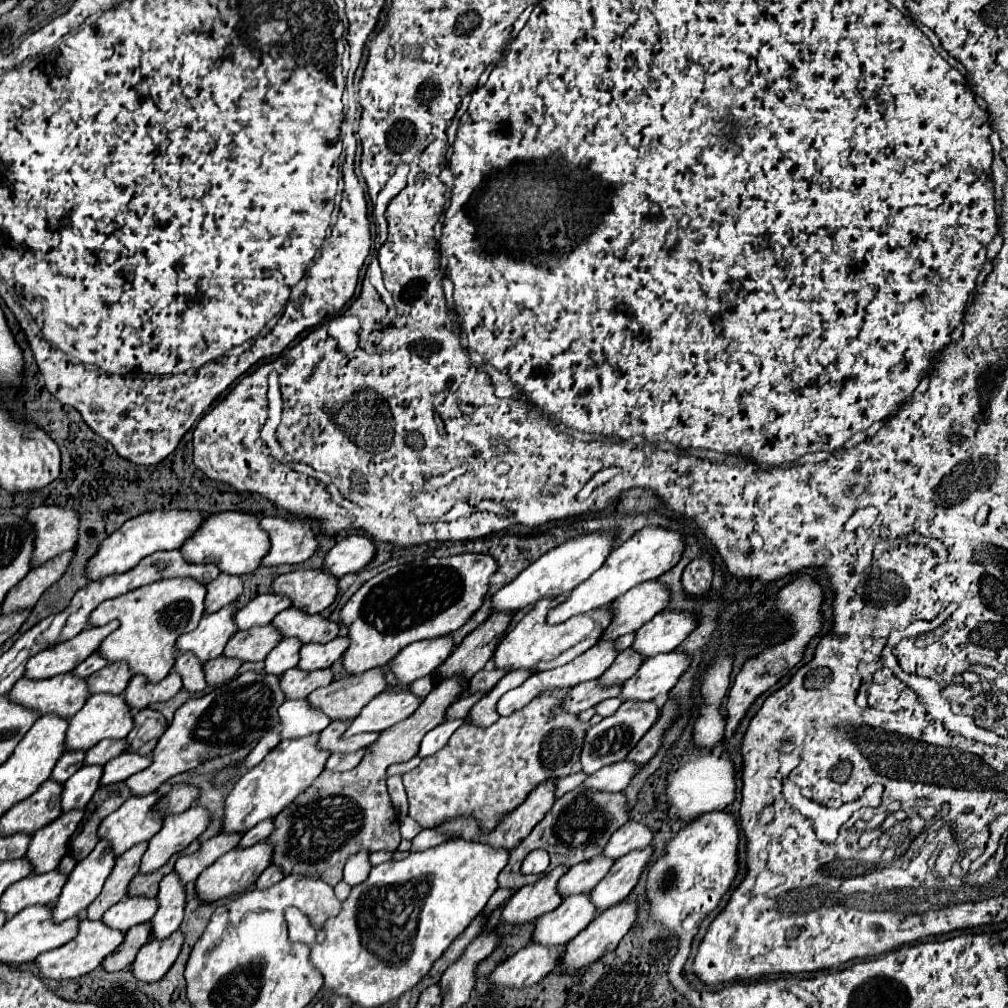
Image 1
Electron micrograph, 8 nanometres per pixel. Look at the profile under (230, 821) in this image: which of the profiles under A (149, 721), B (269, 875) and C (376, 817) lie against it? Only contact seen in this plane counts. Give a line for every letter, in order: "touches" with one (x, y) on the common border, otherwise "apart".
A: apart
B: apart
C: touches (297, 795)

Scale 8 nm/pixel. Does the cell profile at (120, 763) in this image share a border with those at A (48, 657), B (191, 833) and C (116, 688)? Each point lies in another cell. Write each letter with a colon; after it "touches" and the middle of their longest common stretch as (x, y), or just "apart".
A: apart
B: apart
C: apart

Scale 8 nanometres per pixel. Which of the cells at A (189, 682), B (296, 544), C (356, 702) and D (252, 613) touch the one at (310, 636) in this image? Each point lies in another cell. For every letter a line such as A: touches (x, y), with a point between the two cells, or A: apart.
A: apart
B: apart
C: apart
D: touches (279, 612)

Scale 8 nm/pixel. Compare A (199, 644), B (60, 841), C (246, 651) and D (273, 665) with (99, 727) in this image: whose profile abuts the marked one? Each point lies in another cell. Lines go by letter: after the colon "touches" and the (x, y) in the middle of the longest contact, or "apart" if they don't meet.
A: apart
B: apart
C: apart
D: apart

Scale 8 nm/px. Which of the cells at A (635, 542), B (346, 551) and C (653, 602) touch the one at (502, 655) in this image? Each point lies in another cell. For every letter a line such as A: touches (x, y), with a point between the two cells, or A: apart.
A: touches (571, 617)
B: apart
C: touches (607, 625)

